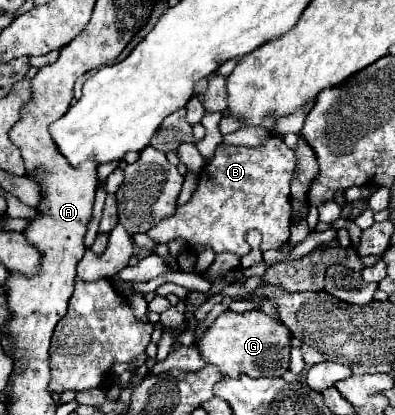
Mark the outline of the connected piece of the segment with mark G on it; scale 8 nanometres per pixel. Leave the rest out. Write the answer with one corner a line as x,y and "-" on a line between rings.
225,310
201,336
197,348
207,364
219,366
219,370
231,378
237,378
239,374
247,374
251,378
283,376
283,372
289,368
291,338
291,332
281,320
271,318
261,310
249,310
243,314

